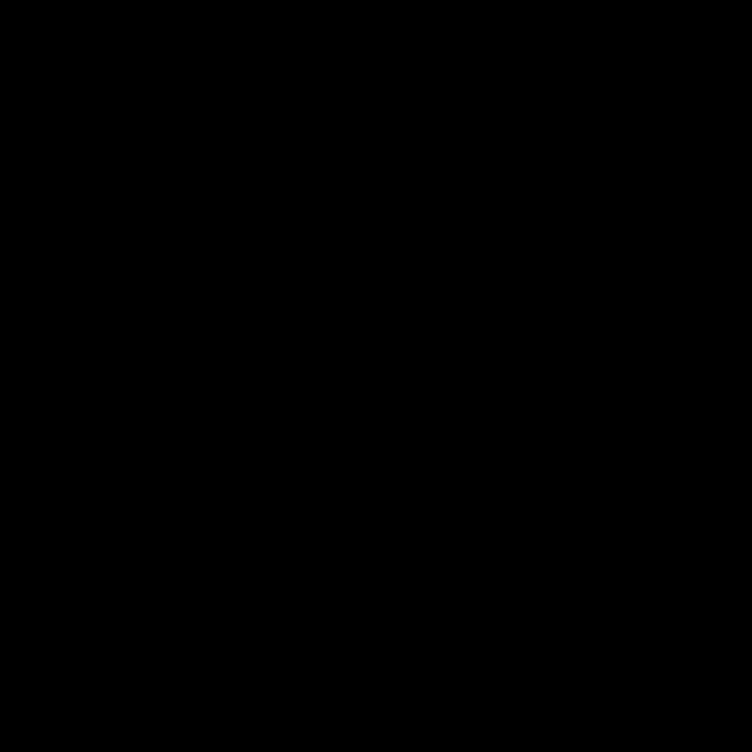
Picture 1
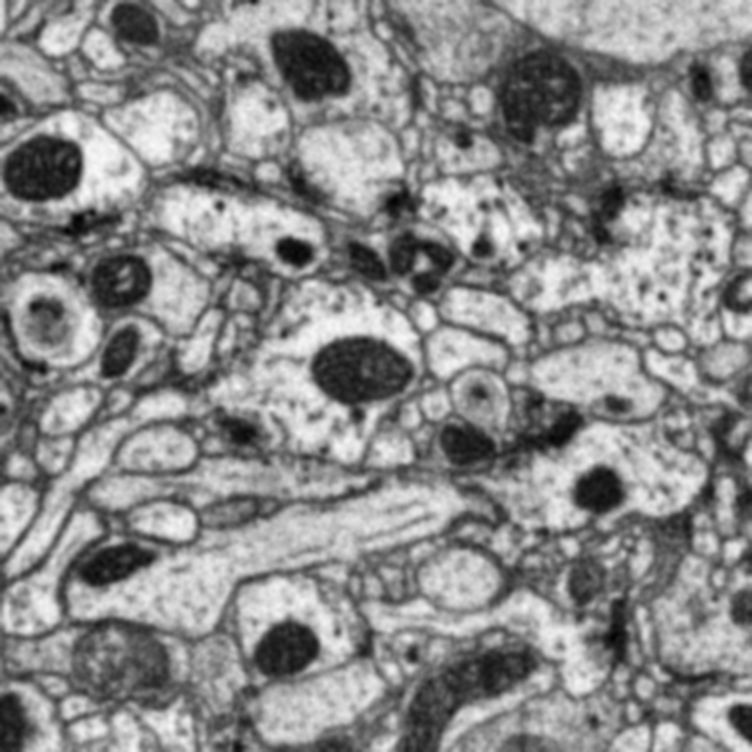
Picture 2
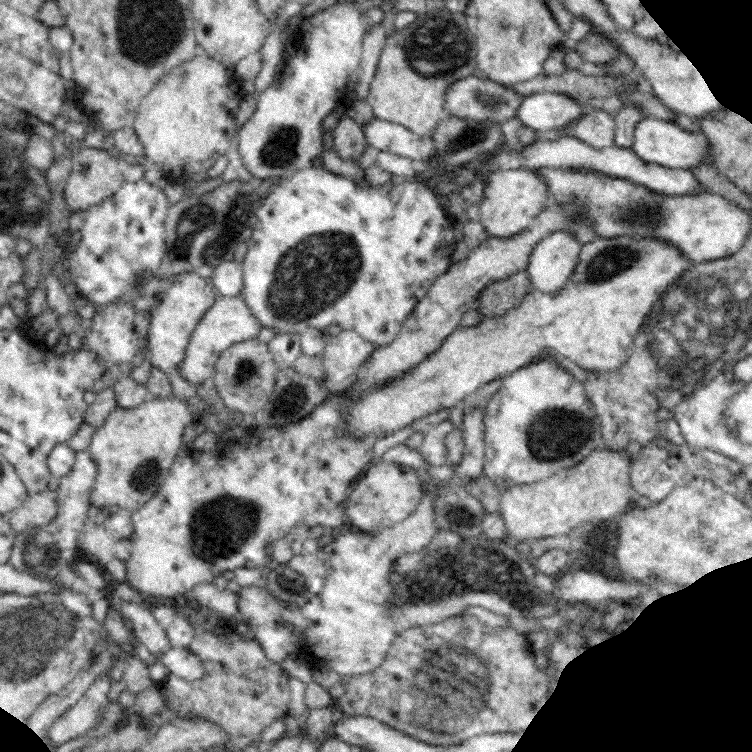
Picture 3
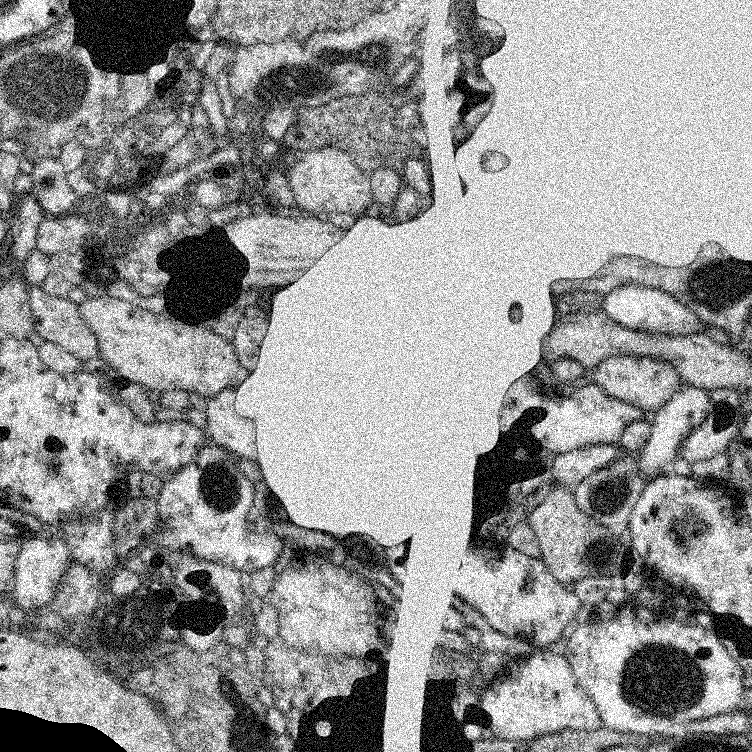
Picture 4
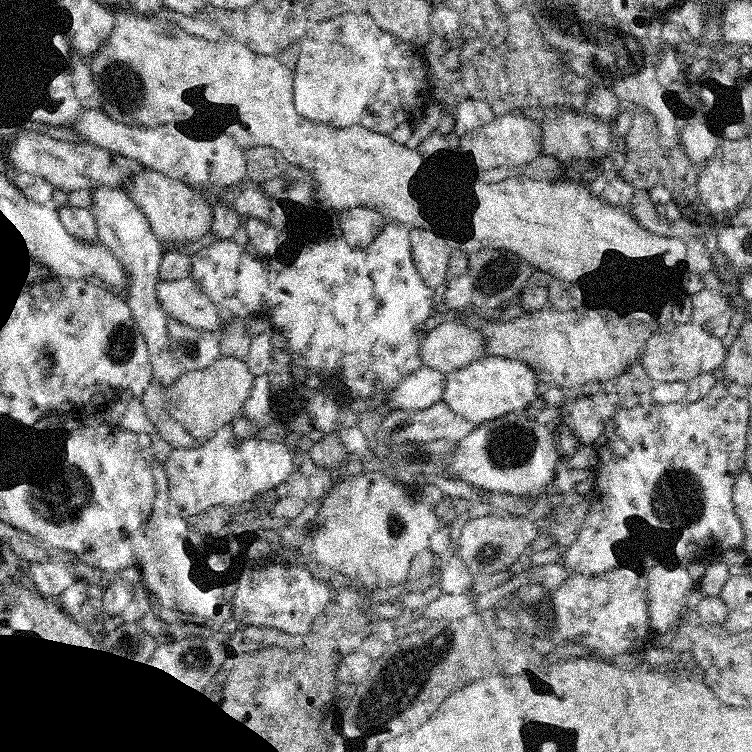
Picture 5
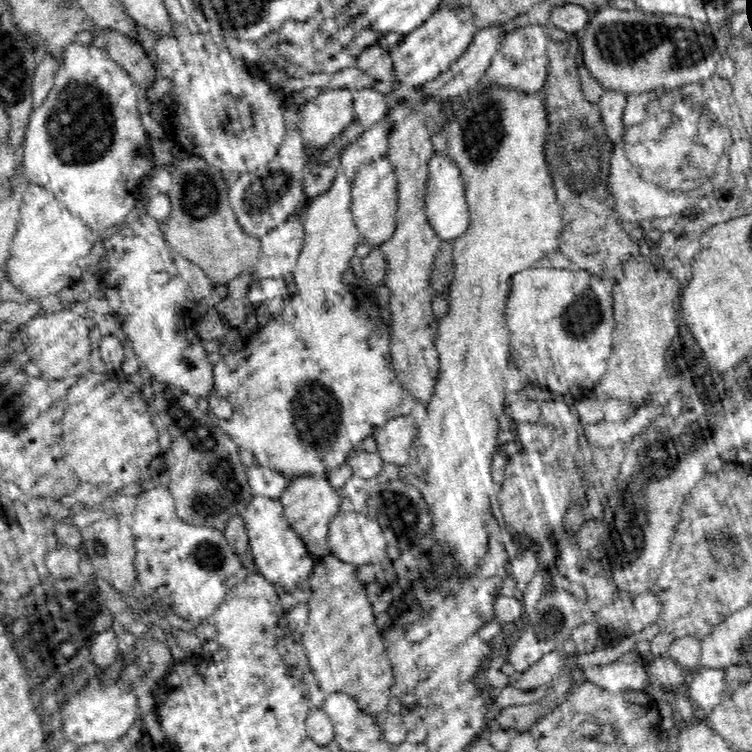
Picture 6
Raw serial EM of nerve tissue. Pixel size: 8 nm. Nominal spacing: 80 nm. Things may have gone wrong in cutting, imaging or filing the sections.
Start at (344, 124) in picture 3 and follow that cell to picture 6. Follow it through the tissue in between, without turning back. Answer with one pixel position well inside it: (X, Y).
(233, 309)

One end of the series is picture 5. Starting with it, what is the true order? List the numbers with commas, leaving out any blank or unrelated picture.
5, 4, 6, 2, 3

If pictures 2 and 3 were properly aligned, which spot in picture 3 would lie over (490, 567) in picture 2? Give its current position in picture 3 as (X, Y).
(351, 508)

